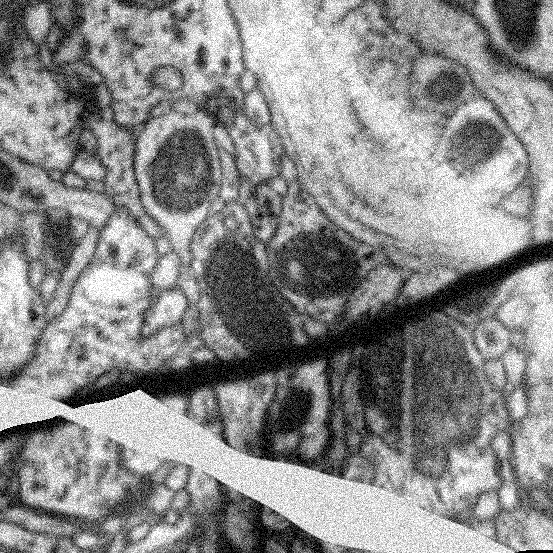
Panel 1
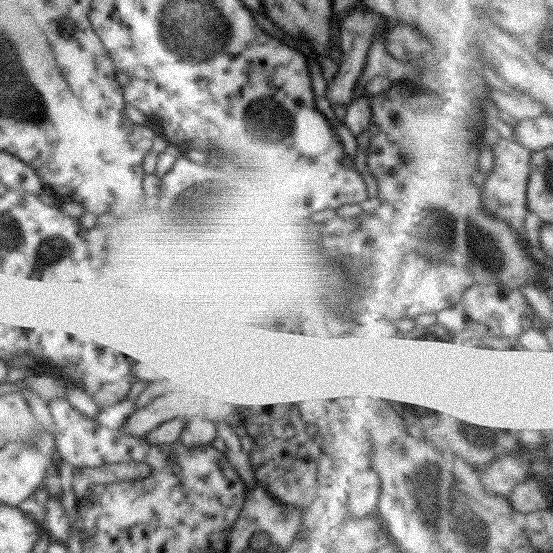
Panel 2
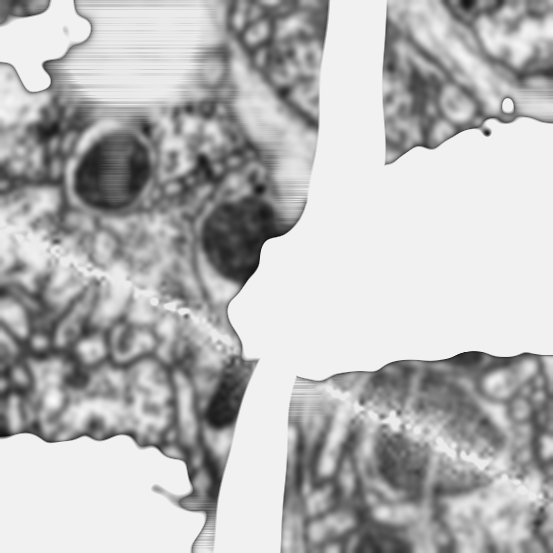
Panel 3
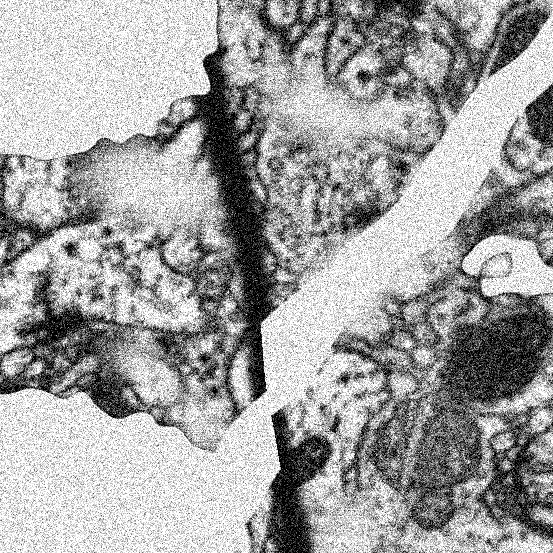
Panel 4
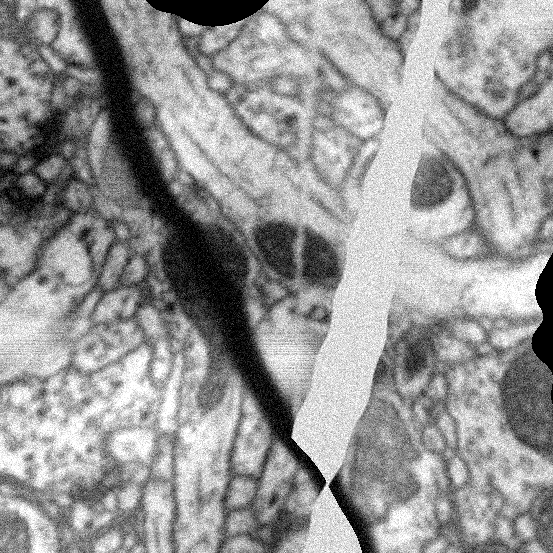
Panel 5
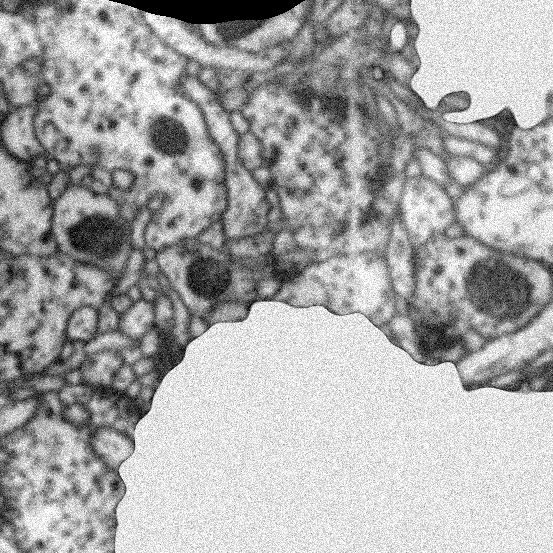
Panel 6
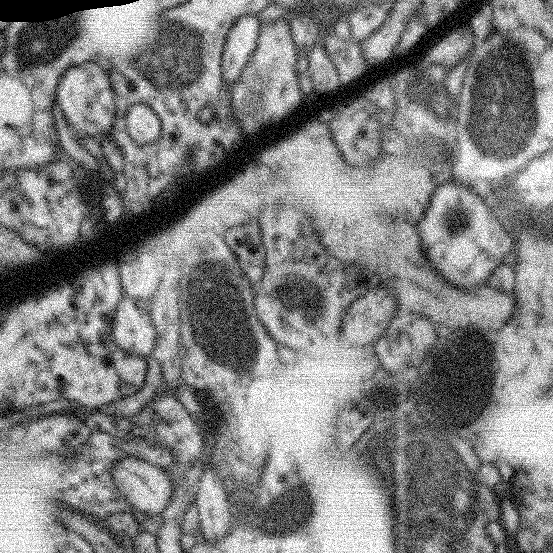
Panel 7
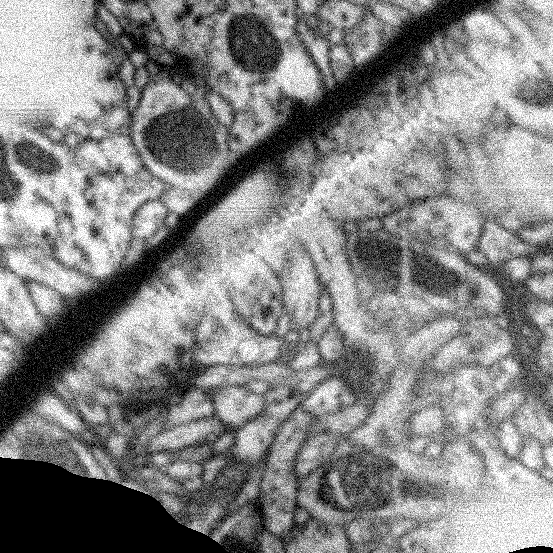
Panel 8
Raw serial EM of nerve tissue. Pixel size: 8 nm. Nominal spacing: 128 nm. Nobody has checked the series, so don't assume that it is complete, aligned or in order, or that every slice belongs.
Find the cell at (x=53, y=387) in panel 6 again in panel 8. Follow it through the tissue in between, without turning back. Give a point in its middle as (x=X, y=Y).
(x=49, y=304)

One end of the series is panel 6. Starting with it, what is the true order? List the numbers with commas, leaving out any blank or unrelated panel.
6, 8, 2, 3, 5, 1, 7, 4

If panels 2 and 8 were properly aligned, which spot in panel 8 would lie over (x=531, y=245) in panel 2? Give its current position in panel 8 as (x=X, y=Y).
(x=485, y=160)

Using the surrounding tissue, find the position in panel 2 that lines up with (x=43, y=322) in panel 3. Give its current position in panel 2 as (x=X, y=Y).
(x=108, y=410)

